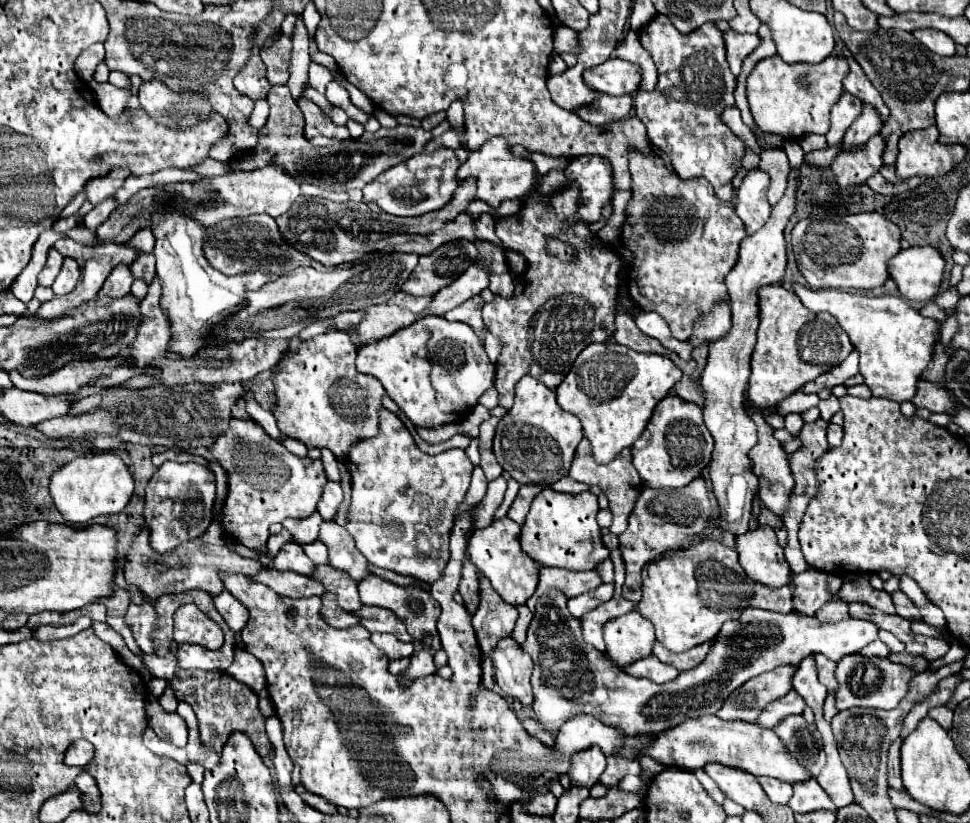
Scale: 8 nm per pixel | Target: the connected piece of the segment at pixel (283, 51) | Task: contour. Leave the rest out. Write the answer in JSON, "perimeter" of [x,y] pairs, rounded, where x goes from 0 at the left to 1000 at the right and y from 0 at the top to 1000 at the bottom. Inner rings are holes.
{"perimeter":[[[291,44],[280,58],[270,61],[270,73],[274,78],[274,97],[280,104],[295,102],[297,97],[297,75],[299,75],[299,46]]]}

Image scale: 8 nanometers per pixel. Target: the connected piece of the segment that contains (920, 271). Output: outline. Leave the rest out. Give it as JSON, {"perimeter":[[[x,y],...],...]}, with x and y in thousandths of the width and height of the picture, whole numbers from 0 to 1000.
{"perimeter":[[[940,299],[918,313],[915,333],[932,362],[955,367],[967,357],[973,316],[961,299]]]}

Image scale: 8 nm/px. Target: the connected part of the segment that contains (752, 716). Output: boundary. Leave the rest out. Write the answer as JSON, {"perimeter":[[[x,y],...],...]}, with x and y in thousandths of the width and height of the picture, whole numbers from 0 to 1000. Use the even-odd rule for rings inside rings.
{"perimeter":[[[802,809],[802,814],[775,824],[748,851],[746,860],[738,868],[744,875],[779,877],[784,865],[800,848],[816,838],[816,821],[823,809]]]}

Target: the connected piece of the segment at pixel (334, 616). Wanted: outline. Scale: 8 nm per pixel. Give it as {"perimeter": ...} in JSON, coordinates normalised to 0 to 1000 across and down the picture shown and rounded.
{"perimeter":[[[334,719],[332,724],[332,751],[338,761],[344,761],[344,763],[361,763],[365,758],[369,758],[369,751],[363,748],[361,744],[355,744],[353,739],[348,739],[346,729],[344,729],[344,722],[340,719]]]}

